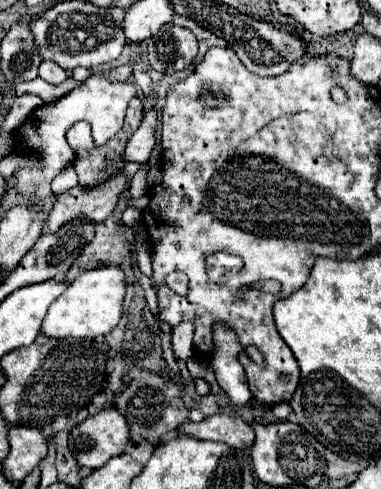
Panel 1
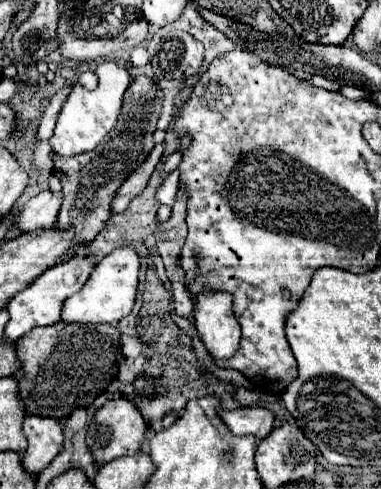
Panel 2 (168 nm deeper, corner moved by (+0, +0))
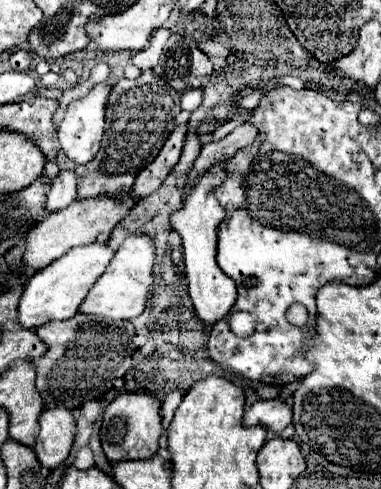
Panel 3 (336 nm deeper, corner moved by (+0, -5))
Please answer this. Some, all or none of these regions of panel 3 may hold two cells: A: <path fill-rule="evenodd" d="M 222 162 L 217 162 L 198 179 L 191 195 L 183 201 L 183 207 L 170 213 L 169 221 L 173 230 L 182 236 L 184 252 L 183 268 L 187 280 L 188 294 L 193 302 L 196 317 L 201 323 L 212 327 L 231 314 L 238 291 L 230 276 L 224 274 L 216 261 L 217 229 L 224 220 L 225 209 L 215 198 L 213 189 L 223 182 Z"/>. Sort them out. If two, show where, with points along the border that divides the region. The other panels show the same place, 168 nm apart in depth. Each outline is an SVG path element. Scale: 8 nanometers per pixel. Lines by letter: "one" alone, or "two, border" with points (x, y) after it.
A: one

